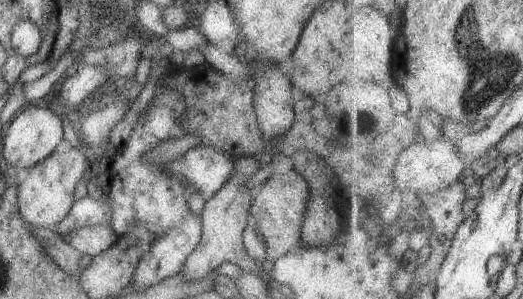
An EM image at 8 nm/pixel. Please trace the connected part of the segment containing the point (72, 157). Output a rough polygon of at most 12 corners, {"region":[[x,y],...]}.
{"region":[[84,148],[53,152],[17,185],[23,222],[53,228],[87,176]]}

